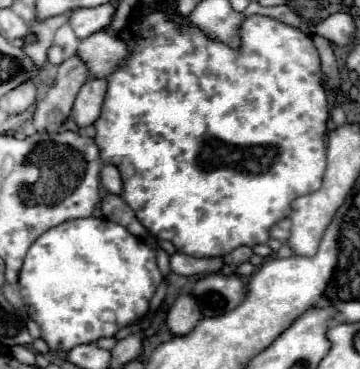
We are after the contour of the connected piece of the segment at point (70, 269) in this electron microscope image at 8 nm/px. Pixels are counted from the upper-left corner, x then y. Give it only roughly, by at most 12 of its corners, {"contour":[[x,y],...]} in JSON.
{"contour":[[90,216],[32,242],[20,296],[50,350],[144,316],[154,248]]}

